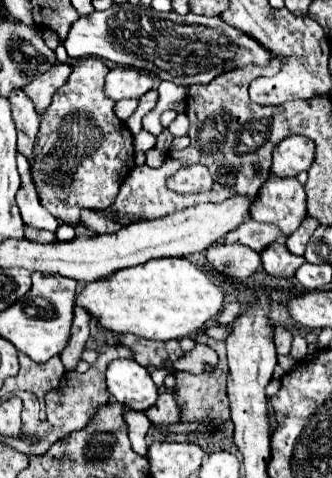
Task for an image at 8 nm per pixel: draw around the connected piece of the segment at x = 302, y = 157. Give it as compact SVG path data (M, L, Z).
M289 135L273 149L271 171L289 177L301 171L309 171L315 157L315 145L303 135Z

